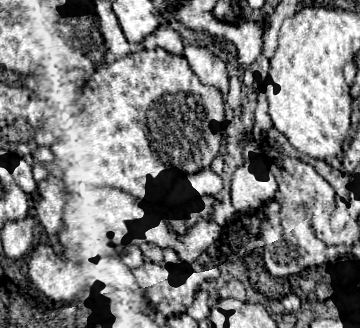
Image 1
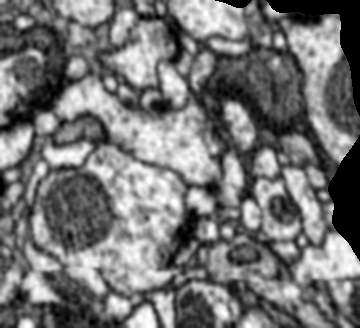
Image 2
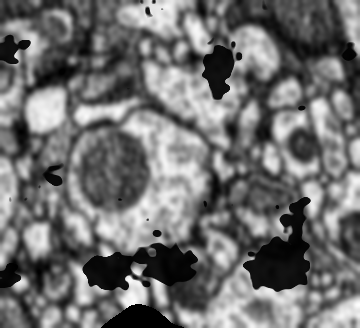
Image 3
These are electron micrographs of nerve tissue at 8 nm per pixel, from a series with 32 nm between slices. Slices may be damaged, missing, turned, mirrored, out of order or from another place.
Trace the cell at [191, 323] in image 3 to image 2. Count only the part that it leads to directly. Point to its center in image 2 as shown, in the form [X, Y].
[202, 310]

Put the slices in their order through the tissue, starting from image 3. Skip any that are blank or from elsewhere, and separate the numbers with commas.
3, 1, 2

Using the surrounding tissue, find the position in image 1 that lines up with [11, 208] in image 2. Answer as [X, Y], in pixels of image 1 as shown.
[244, 122]

